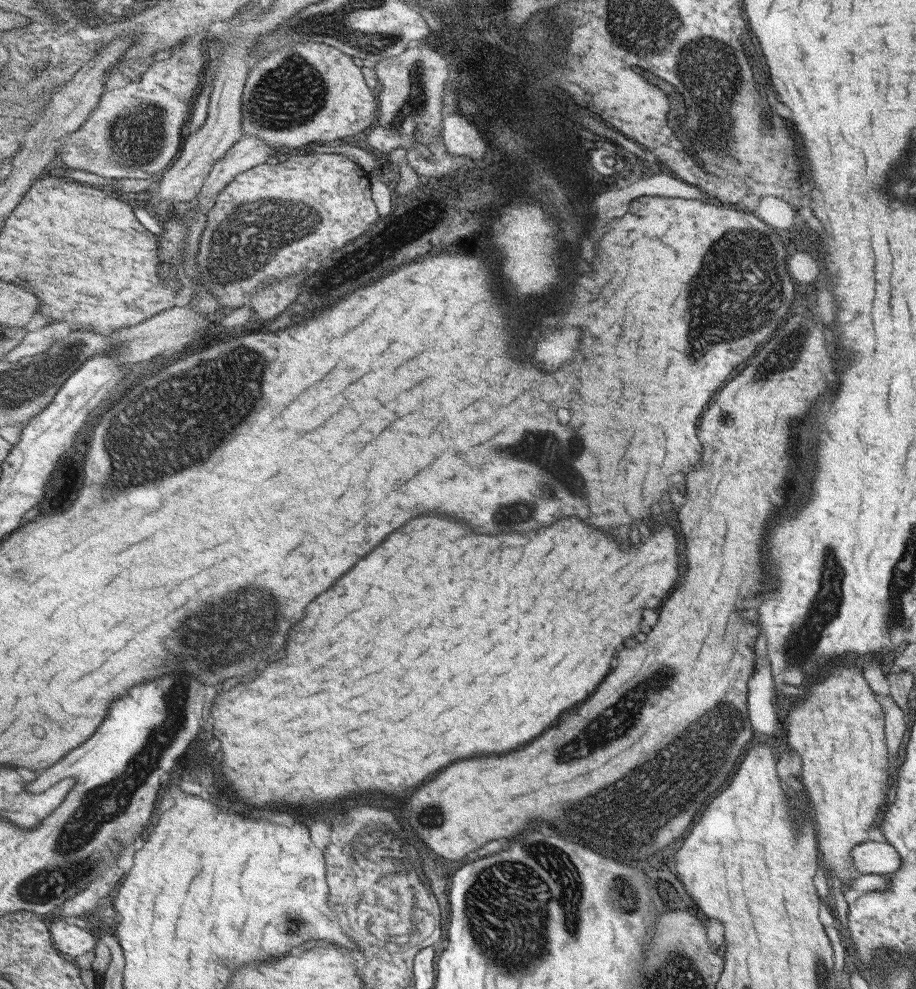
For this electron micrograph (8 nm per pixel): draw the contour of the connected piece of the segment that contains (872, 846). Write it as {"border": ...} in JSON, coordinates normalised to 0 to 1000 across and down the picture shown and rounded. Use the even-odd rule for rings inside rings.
{"border":[[[944,850],[928,859],[928,867],[939,884],[971,884],[981,876],[981,866],[971,853]]]}

